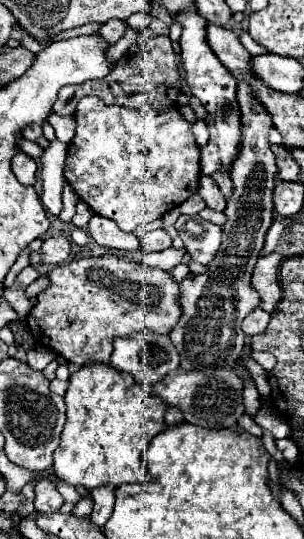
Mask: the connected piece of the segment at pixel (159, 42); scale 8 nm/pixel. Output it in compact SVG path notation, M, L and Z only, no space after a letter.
M141 32L137 42L131 44L131 48L111 68L107 76L61 88L61 98L57 98L57 106L53 110L57 114L73 114L79 100L91 94L99 96L105 104L119 104L127 108L139 108L143 104L151 104L151 108L175 106L177 96L181 94L181 76L177 70L177 58L175 58L175 50L169 36Z

